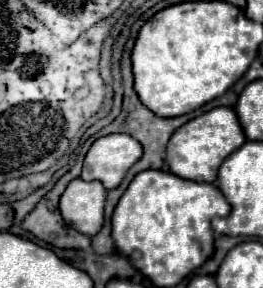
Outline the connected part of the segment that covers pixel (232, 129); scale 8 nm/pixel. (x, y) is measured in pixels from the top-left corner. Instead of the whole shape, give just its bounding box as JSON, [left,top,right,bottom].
[167,107,247,183]

